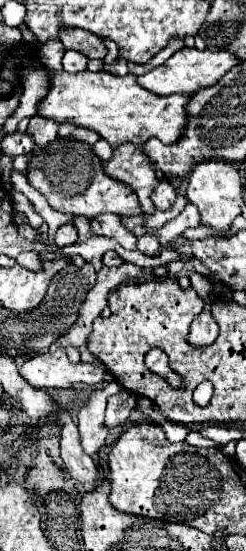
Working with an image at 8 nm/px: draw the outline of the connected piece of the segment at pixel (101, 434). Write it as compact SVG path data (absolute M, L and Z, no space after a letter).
M116 381L108 383L104 389L98 389L92 393L88 403L78 413L78 431L80 431L80 443L82 449L88 455L94 455L100 451L100 447L106 443L108 427L104 425L104 409L106 399L114 393L122 393L124 387Z

